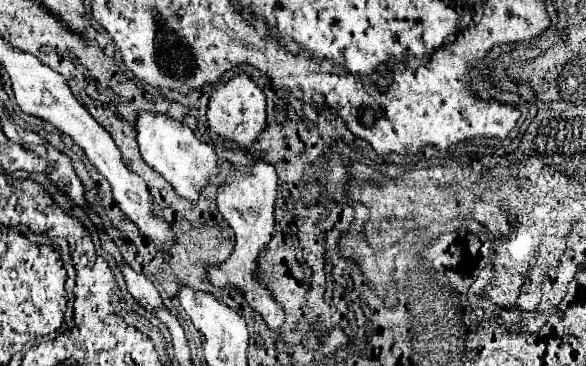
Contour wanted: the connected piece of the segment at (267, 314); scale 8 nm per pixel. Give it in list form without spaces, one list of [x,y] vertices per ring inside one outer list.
[[[257,161],[253,167],[235,171],[227,177],[227,181],[219,187],[217,207],[225,217],[225,221],[235,231],[237,245],[233,255],[223,265],[209,269],[209,279],[217,287],[229,287],[229,285],[241,287],[249,305],[263,315],[265,323],[271,329],[277,329],[279,325],[285,323],[283,305],[259,281],[257,275],[259,275],[259,255],[267,251],[267,245],[275,235],[275,195],[277,195],[277,173],[265,161]]]

